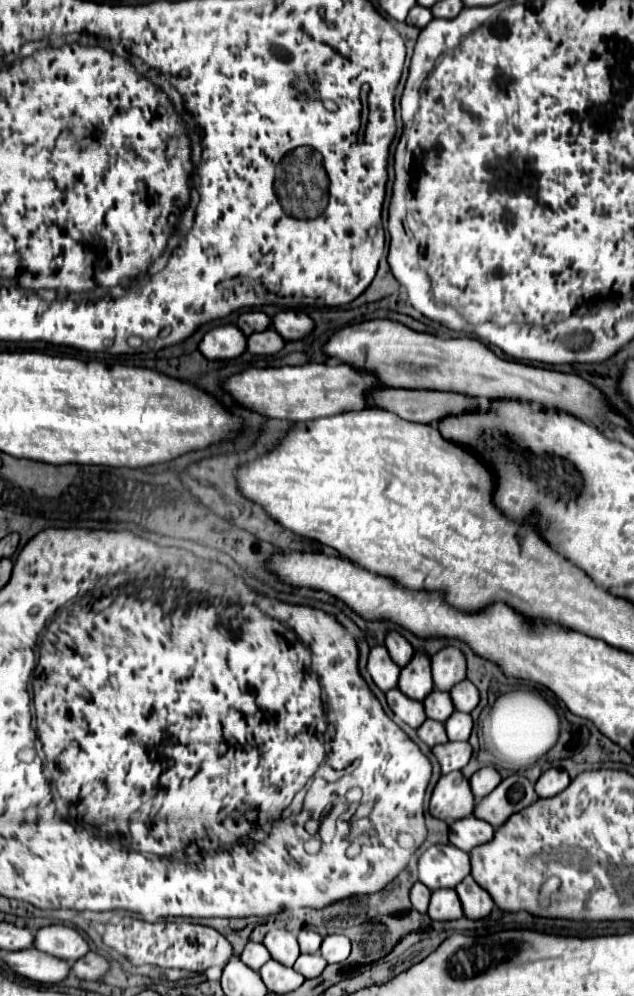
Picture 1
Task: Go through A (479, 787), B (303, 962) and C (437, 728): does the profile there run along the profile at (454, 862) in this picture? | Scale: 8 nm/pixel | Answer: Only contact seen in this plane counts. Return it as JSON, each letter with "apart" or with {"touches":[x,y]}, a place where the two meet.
{"A":"apart","B":"apart","C":"apart"}

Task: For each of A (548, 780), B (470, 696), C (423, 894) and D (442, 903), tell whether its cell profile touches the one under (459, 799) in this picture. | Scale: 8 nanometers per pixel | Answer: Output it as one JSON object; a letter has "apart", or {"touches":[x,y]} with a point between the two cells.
{"A":"apart","B":"apart","C":"apart","D":"apart"}

